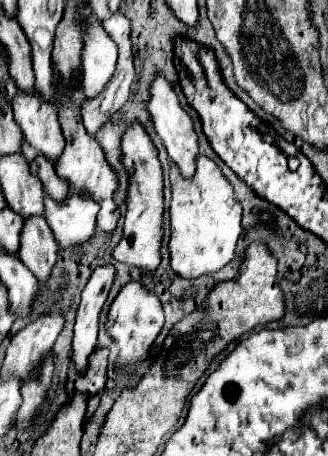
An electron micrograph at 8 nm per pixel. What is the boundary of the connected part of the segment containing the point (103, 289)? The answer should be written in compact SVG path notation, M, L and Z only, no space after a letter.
M114 263L98 265L92 271L92 277L82 291L82 301L80 301L80 307L76 313L74 341L72 341L72 365L78 367L80 371L86 369L88 357L96 349L100 311L106 303L106 297L110 293L114 279L116 279L116 265Z

